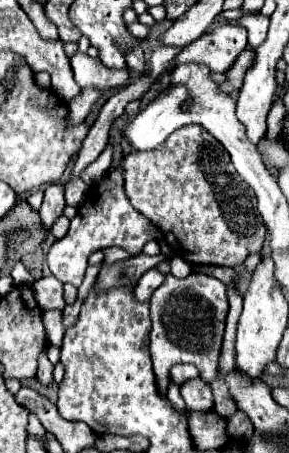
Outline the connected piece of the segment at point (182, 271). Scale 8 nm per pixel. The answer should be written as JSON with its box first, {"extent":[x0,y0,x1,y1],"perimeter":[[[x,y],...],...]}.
{"extent":[169,255,192,278],"perimeter":[[[177,255],[173,256],[169,263],[170,272],[177,278],[186,278],[192,272],[192,265]]]}

